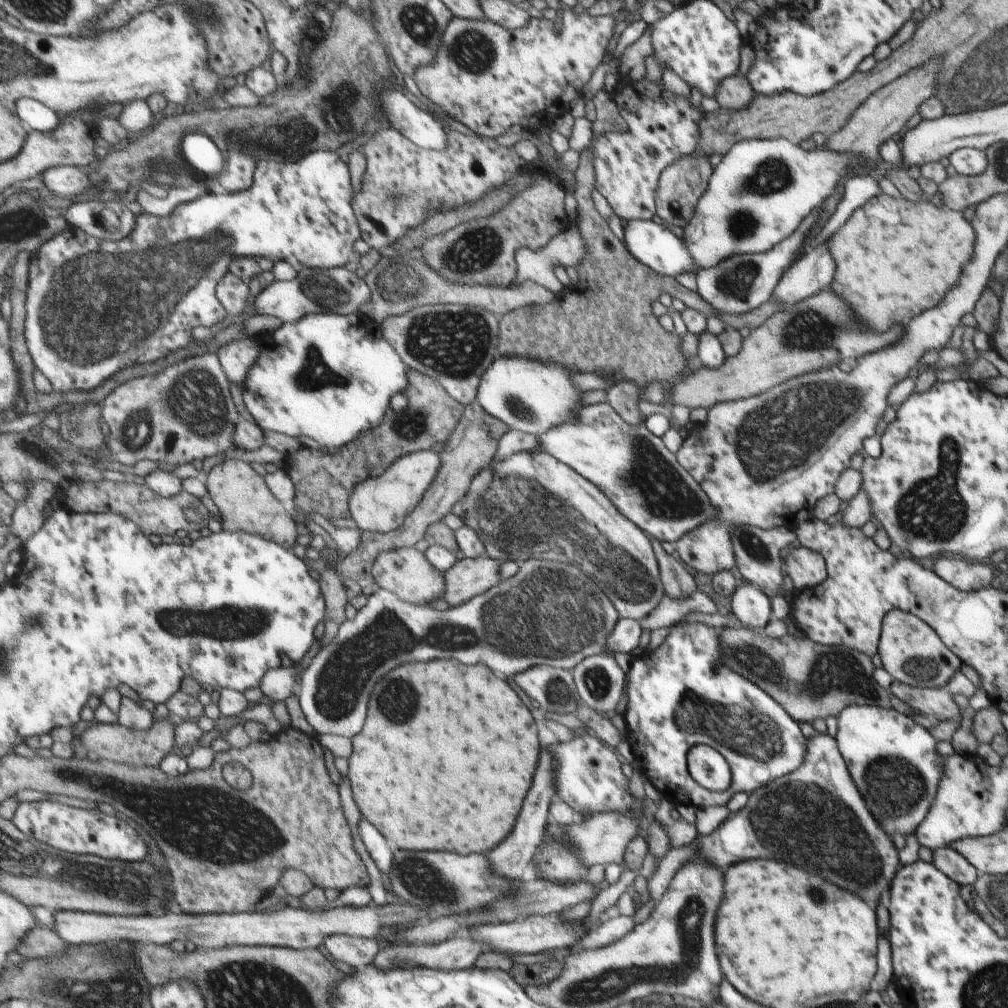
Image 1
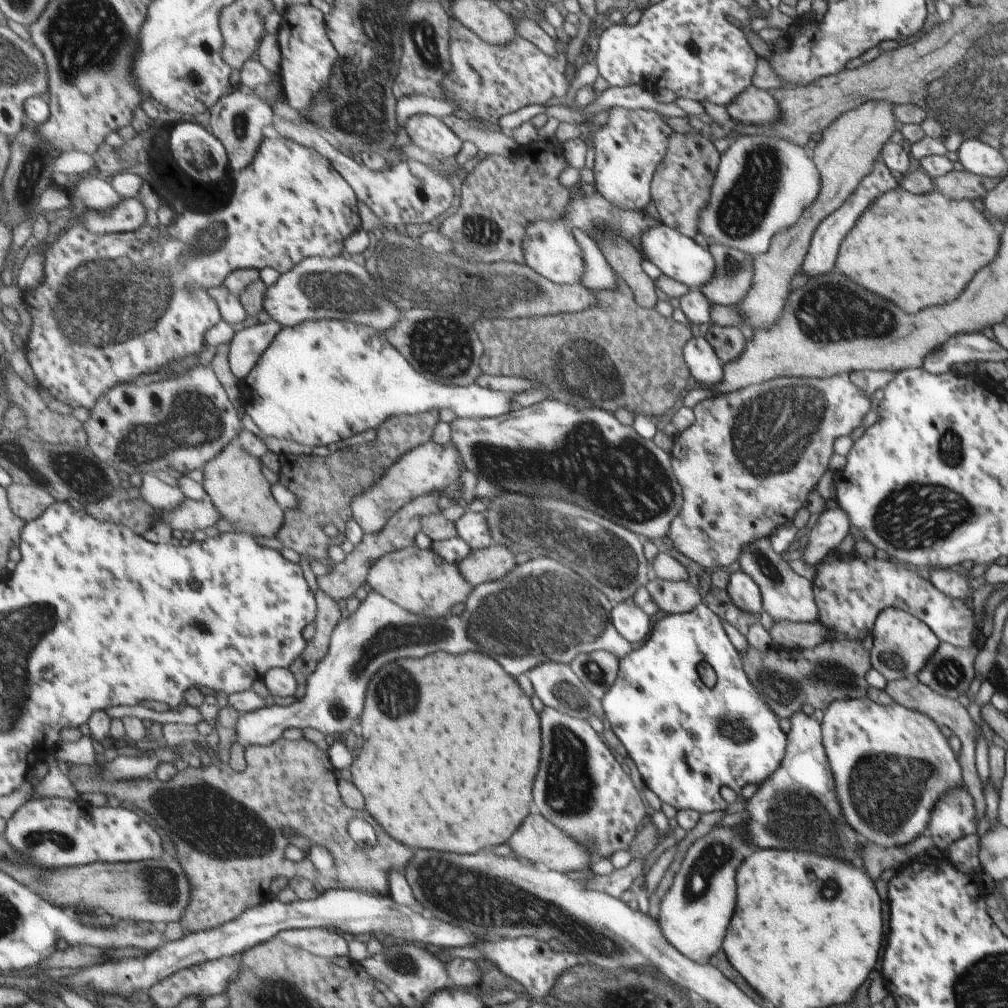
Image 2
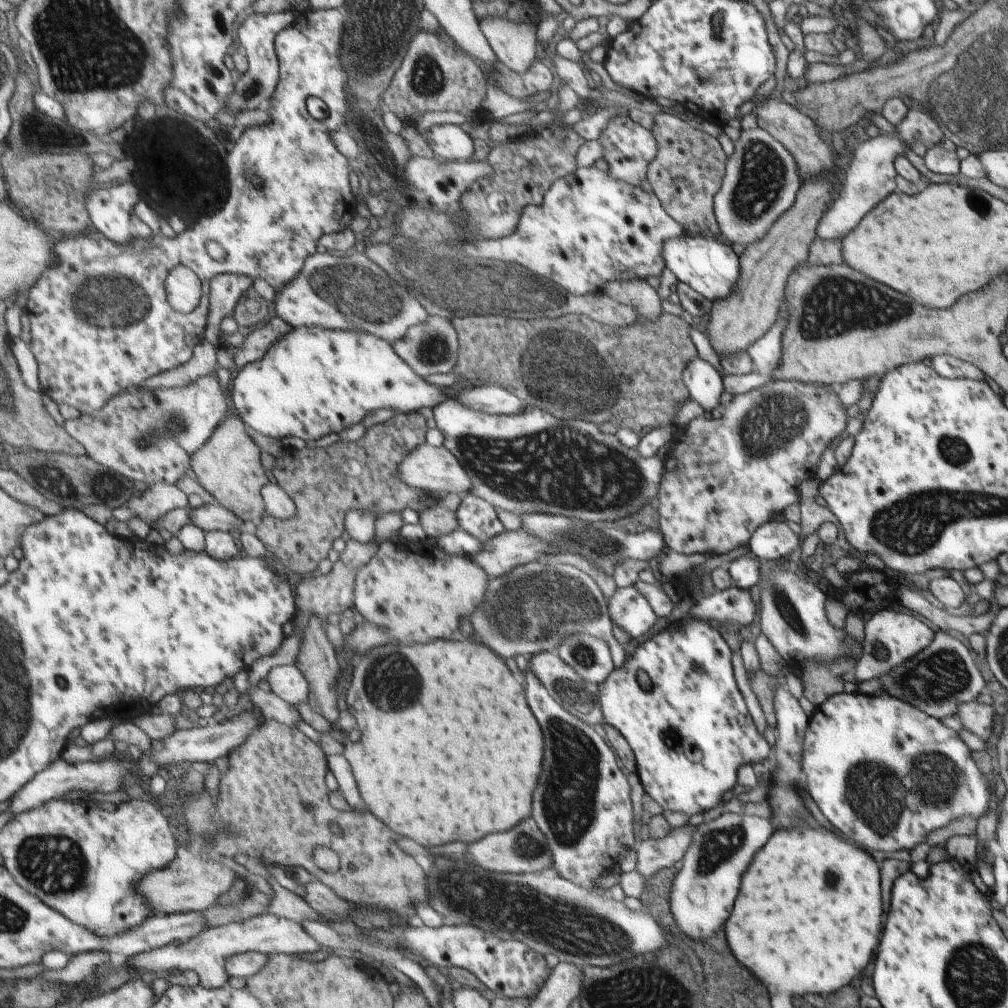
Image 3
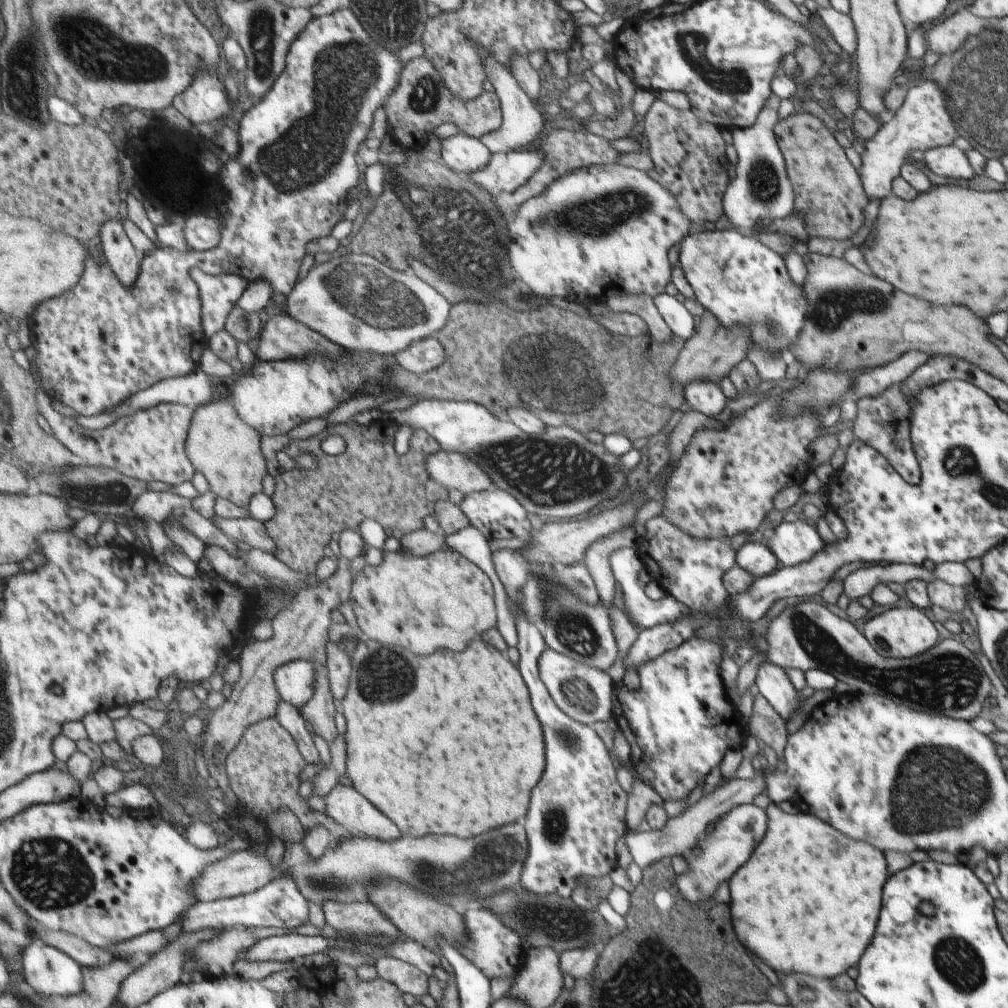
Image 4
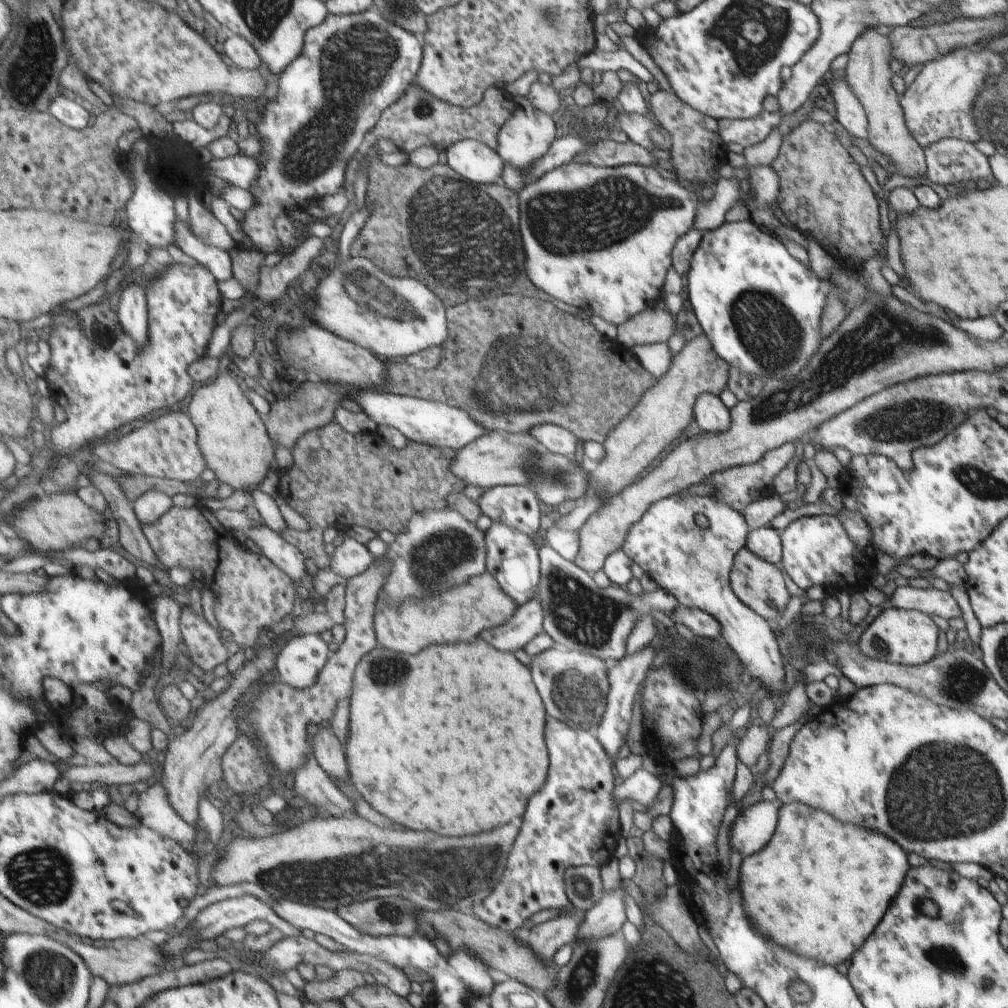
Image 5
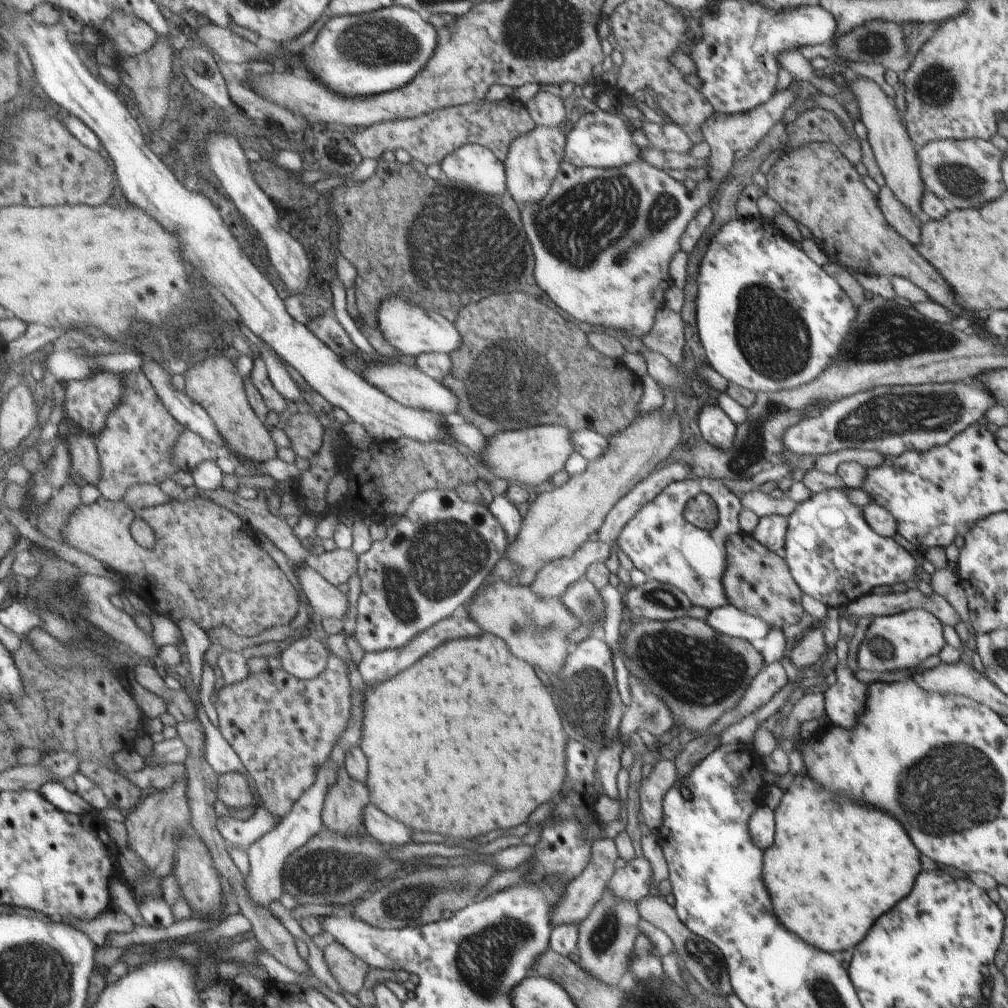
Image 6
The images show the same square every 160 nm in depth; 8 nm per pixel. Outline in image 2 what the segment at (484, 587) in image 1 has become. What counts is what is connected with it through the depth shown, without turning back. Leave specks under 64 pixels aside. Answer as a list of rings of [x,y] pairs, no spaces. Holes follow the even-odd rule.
[[[494,544],[490,548],[471,550],[460,566],[462,574],[476,588],[484,582],[502,580],[515,565],[515,553],[508,546]]]

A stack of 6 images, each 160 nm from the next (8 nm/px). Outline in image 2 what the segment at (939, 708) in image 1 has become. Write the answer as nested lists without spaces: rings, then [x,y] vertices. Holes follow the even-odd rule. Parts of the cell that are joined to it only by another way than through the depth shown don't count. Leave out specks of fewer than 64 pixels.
[[[914,678],[910,680],[903,679],[888,681],[884,691],[897,704],[906,706],[906,708],[912,708],[912,710],[918,710],[918,712],[930,716],[936,724],[947,726],[952,730],[953,734],[958,737],[959,742],[961,743],[961,749],[959,750],[960,754],[958,754],[958,757],[960,758],[960,764],[963,765],[964,783],[976,804],[976,816],[978,817],[976,820],[976,826],[978,826],[986,807],[985,796],[983,794],[985,782],[983,782],[980,779],[980,776],[978,776],[978,770],[975,764],[976,738],[980,734],[980,729],[972,718],[970,718],[967,708],[964,708],[957,699],[940,696],[940,694],[934,692],[932,688],[928,688],[928,686],[922,684],[922,682],[918,683]]]

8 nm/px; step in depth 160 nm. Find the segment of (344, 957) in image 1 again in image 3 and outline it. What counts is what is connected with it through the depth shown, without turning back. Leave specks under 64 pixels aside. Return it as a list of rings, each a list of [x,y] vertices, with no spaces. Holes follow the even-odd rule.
[[[262,914],[247,921],[210,928],[201,936],[178,946],[170,944],[170,946],[156,948],[156,950],[150,950],[150,952],[142,952],[138,956],[121,959],[120,961],[121,963],[125,961],[125,965],[130,966],[130,970],[136,970],[136,972],[142,972],[142,974],[150,971],[162,976],[169,969],[192,970],[198,973],[201,984],[216,990],[228,985],[228,979],[231,976],[226,970],[225,962],[229,956],[252,951],[267,955],[273,955],[274,953],[314,954],[314,952],[320,952],[324,948],[326,947],[320,944],[316,938],[312,938],[308,934],[308,930],[302,926],[302,923],[284,917]]]

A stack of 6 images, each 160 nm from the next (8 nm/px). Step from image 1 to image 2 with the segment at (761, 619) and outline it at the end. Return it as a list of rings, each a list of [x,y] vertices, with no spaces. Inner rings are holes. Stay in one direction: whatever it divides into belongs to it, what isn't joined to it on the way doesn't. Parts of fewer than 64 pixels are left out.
[[[744,570],[730,574],[727,591],[732,602],[734,602],[740,610],[744,610],[744,612],[754,612],[754,614],[761,614],[763,612],[758,584],[756,584]]]

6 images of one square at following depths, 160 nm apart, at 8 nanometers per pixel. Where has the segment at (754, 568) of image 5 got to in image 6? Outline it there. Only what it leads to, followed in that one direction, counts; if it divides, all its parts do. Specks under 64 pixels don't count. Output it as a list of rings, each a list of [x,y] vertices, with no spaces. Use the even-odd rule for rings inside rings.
[[[741,532],[728,538],[728,568],[724,590],[730,604],[746,614],[761,618],[772,627],[796,624],[803,616],[803,591],[791,575],[790,566],[781,556]]]

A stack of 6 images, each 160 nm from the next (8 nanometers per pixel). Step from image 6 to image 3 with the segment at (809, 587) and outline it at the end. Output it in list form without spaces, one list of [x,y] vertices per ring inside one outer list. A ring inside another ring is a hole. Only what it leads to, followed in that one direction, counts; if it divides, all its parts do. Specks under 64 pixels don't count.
[[[772,520],[755,532],[750,540],[750,550],[760,560],[776,562],[776,558],[788,559],[798,544],[798,534],[792,534],[786,522]]]

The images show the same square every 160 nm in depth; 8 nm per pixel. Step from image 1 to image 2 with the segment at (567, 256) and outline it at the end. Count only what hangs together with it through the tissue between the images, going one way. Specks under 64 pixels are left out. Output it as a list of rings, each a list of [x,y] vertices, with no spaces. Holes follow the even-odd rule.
[[[577,227],[572,230],[572,236],[580,244],[584,256],[584,276],[581,284],[596,293],[616,290],[616,273],[608,265],[608,260],[602,256],[603,253],[595,240]]]

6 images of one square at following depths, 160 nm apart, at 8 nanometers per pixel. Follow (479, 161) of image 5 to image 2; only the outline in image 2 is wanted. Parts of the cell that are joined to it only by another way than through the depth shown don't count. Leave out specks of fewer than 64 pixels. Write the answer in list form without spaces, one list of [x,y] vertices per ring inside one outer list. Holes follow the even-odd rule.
[[[418,114],[409,120],[405,128],[413,143],[442,158],[456,158],[464,148],[465,142],[442,117]]]

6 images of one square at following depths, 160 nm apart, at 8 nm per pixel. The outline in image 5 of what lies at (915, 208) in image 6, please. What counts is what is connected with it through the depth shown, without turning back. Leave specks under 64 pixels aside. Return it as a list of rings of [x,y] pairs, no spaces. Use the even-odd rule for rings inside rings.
[[[883,28],[866,30],[849,51],[848,64],[846,65],[846,84],[854,92],[854,96],[860,100],[860,106],[864,110],[868,122],[868,141],[871,146],[881,154],[889,157],[896,174],[908,178],[920,178],[926,174],[926,153],[916,138],[912,136],[908,126],[907,118],[904,118],[904,110],[900,108],[896,100],[896,92],[890,84],[890,78],[894,76],[890,70],[890,54],[892,46],[886,38]]]

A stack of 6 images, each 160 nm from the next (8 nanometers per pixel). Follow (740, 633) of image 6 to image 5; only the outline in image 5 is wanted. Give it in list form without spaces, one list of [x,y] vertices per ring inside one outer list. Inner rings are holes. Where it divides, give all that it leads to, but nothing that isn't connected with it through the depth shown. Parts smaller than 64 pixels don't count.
[[[680,605],[672,612],[671,620],[688,626],[692,634],[700,639],[722,638],[720,622],[712,618],[708,612],[698,608],[686,608]]]

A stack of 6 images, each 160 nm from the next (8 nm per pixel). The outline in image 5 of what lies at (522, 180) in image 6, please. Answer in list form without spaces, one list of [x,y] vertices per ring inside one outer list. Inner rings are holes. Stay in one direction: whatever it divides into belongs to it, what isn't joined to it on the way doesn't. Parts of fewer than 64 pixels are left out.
[[[526,96],[514,97],[516,102],[516,112],[512,118],[504,124],[499,132],[499,143],[497,154],[500,156],[503,164],[510,164],[518,168],[520,172],[526,172],[530,166],[534,166],[544,154],[550,149],[552,142],[557,139],[556,119],[532,108]]]

